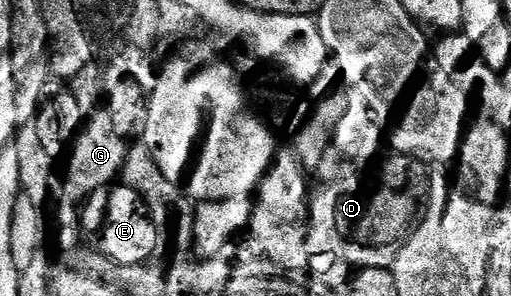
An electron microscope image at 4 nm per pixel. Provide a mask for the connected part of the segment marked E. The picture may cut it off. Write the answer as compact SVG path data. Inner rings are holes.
M111 185L91 194L81 211L81 227L99 242L98 254L121 265L148 262L161 244L159 230L147 214L143 198L133 188L122 185Z

